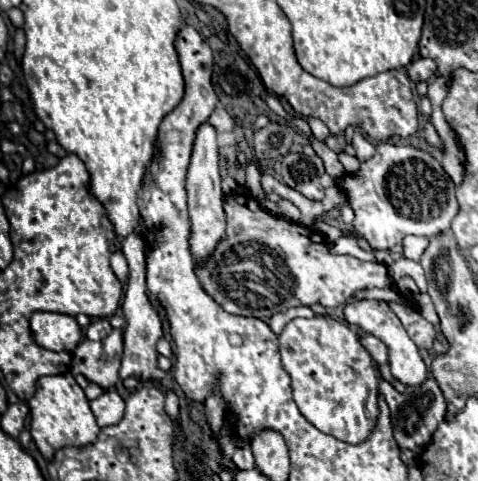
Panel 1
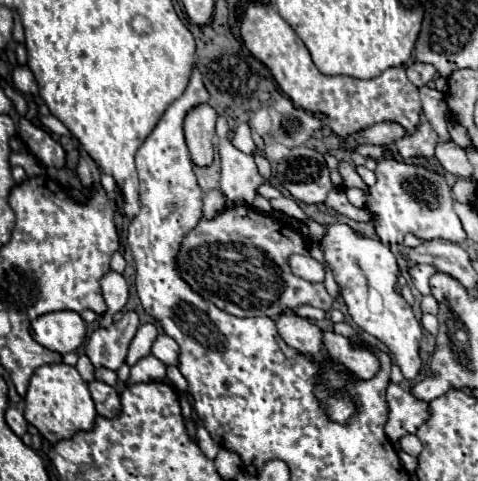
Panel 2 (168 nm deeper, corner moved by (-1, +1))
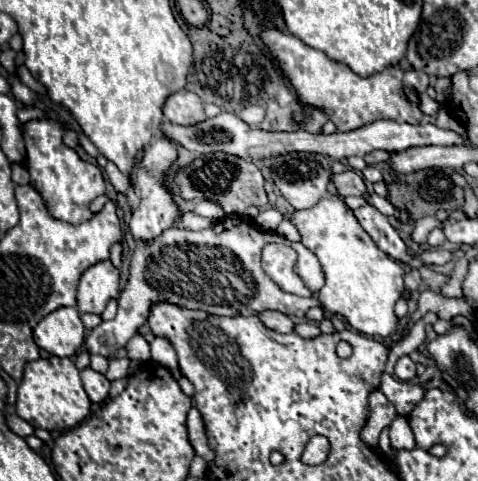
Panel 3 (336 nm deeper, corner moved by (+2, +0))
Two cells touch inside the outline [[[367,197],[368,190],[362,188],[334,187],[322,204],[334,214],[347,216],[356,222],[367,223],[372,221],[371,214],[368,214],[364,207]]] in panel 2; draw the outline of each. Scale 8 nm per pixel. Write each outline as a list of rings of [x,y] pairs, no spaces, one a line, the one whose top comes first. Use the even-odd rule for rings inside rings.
[[[334,187],[331,189],[327,194],[326,200],[324,200],[322,204],[334,214],[347,216],[347,218],[355,220],[356,222],[367,223],[372,221],[371,214],[368,214],[365,207],[355,208],[355,206],[349,203],[349,200],[345,195],[344,187]]]
[[[347,188],[345,189],[345,195],[349,203],[355,206],[355,208],[363,208],[368,197],[368,190],[362,190],[362,188]]]

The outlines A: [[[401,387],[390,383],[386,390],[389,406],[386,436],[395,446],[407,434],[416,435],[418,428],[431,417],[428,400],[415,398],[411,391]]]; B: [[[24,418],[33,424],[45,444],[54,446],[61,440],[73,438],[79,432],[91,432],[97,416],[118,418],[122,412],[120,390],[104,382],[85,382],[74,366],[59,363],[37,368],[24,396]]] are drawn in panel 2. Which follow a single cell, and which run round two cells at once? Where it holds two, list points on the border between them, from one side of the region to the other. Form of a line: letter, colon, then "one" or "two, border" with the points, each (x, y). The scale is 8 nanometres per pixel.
A: one
B: two, border (88, 382), (88, 392), (98, 414)

